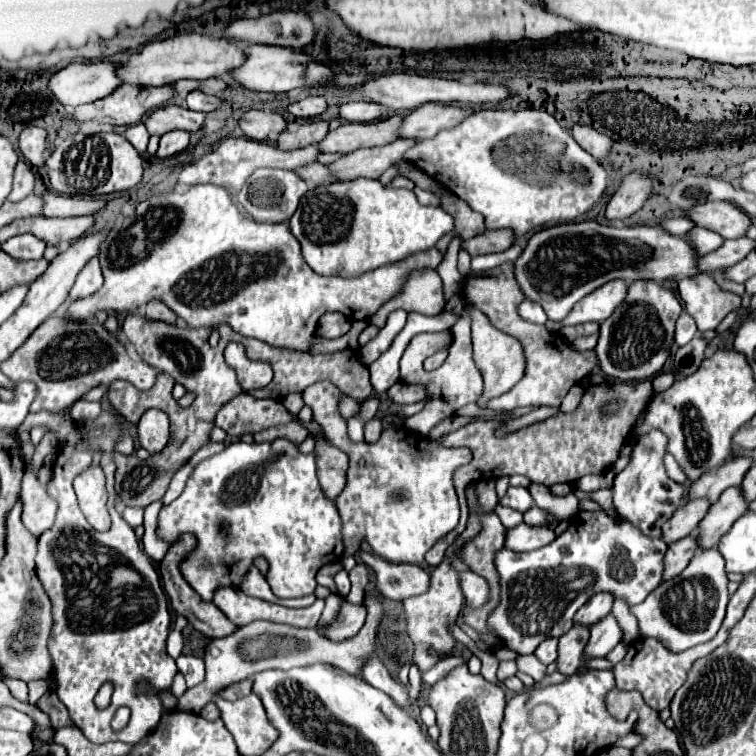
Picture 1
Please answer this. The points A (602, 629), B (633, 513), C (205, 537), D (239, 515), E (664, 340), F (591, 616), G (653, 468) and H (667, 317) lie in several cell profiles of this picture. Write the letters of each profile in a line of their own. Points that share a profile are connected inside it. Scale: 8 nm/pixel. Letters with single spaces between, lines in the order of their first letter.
A
B G
C D
E H
F

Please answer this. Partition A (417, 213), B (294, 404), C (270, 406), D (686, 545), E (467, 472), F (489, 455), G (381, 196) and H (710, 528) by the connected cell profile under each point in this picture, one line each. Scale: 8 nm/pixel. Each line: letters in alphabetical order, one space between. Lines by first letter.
A G
B
C
D
E F
H

